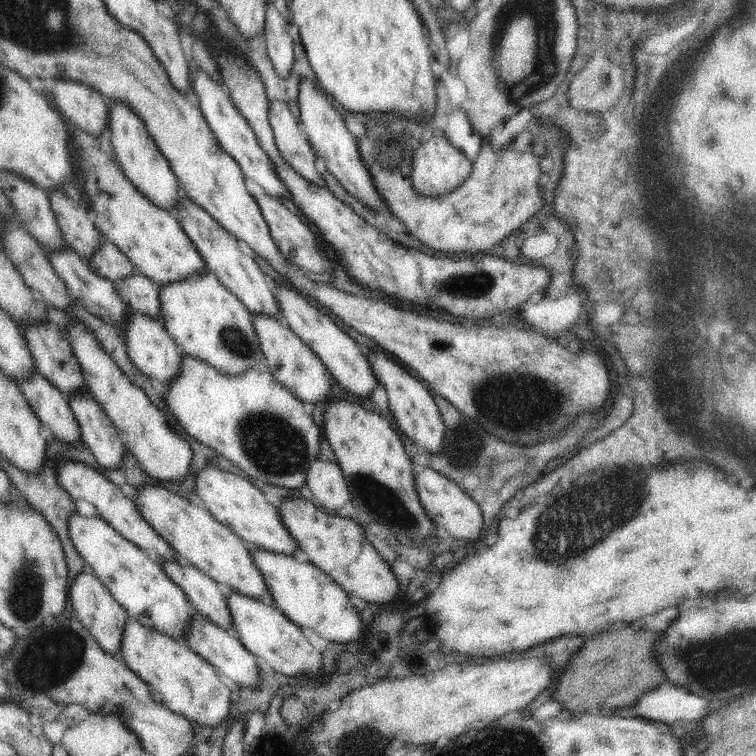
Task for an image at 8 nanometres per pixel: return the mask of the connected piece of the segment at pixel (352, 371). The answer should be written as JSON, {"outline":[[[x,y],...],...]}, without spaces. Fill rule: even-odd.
{"outline":[[[274,283],[274,292],[276,292],[276,302],[280,304],[280,310],[282,310],[278,317],[285,327],[299,336],[308,348],[312,348],[312,354],[316,354],[316,358],[320,358],[320,362],[328,368],[332,378],[342,388],[360,396],[362,403],[369,404],[367,399],[372,396],[374,388],[380,386],[380,382],[376,380],[372,366],[368,362],[368,354],[362,350],[362,346],[354,338],[350,338],[332,318],[322,314],[314,306],[310,306],[306,298],[300,294],[276,283]]]}

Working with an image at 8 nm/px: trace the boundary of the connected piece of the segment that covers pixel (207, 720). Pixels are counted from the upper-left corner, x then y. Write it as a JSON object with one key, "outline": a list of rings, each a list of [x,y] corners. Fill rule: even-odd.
{"outline":[[[129,617],[124,626],[118,658],[121,658],[138,678],[147,683],[154,696],[172,712],[210,728],[228,722],[228,716],[232,713],[229,686],[220,682],[219,672],[214,666],[194,654],[183,639],[173,639],[168,634],[142,626],[140,622]]]}

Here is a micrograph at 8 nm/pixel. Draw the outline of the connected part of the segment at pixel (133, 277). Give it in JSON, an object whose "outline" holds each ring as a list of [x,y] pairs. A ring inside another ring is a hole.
{"outline":[[[130,274],[114,282],[116,294],[130,305],[132,311],[140,312],[148,318],[162,319],[160,288],[143,274]]]}

